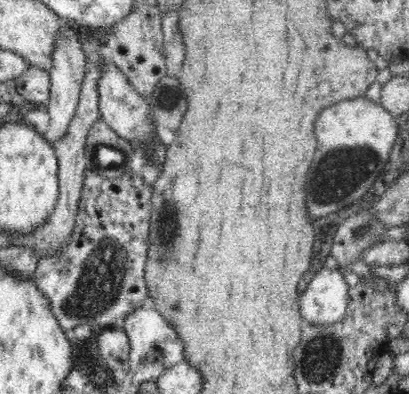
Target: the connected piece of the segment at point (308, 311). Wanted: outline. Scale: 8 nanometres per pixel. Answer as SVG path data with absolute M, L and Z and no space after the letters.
M323 268L308 284L298 303L309 324L329 325L346 315L349 288L341 269Z

